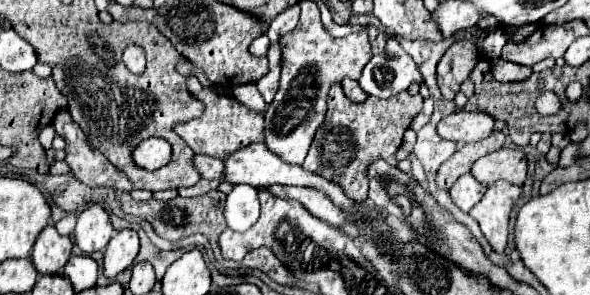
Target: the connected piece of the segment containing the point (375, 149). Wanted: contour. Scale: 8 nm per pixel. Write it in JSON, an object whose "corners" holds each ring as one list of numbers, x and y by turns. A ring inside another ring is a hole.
{"corners":[[332,83,328,91,328,113,326,121,318,127,312,147,306,155,304,169,312,171,342,187,348,199,364,203,368,199,368,167,376,159,384,159,390,165,398,165,396,151,402,145,402,135,408,129,410,119,422,111,422,97,410,97,408,91,398,93,390,99,368,97,366,103,352,103,340,83],[332,107,332,115,330,115]]}

